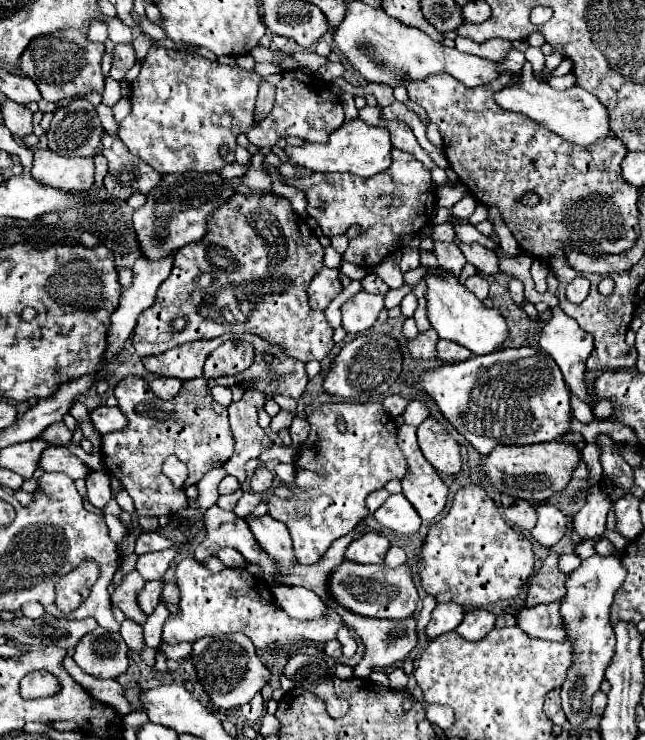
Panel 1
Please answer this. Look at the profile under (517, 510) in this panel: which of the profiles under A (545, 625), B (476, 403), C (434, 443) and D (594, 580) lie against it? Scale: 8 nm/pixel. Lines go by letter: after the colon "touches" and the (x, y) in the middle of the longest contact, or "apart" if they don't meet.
A: apart
B: apart
C: apart
D: apart

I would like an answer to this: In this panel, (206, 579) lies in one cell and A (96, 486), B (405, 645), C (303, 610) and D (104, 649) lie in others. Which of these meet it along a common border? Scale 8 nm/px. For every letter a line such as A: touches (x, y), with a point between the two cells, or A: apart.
A: apart
B: touches (341, 615)
C: touches (290, 615)
D: apart

